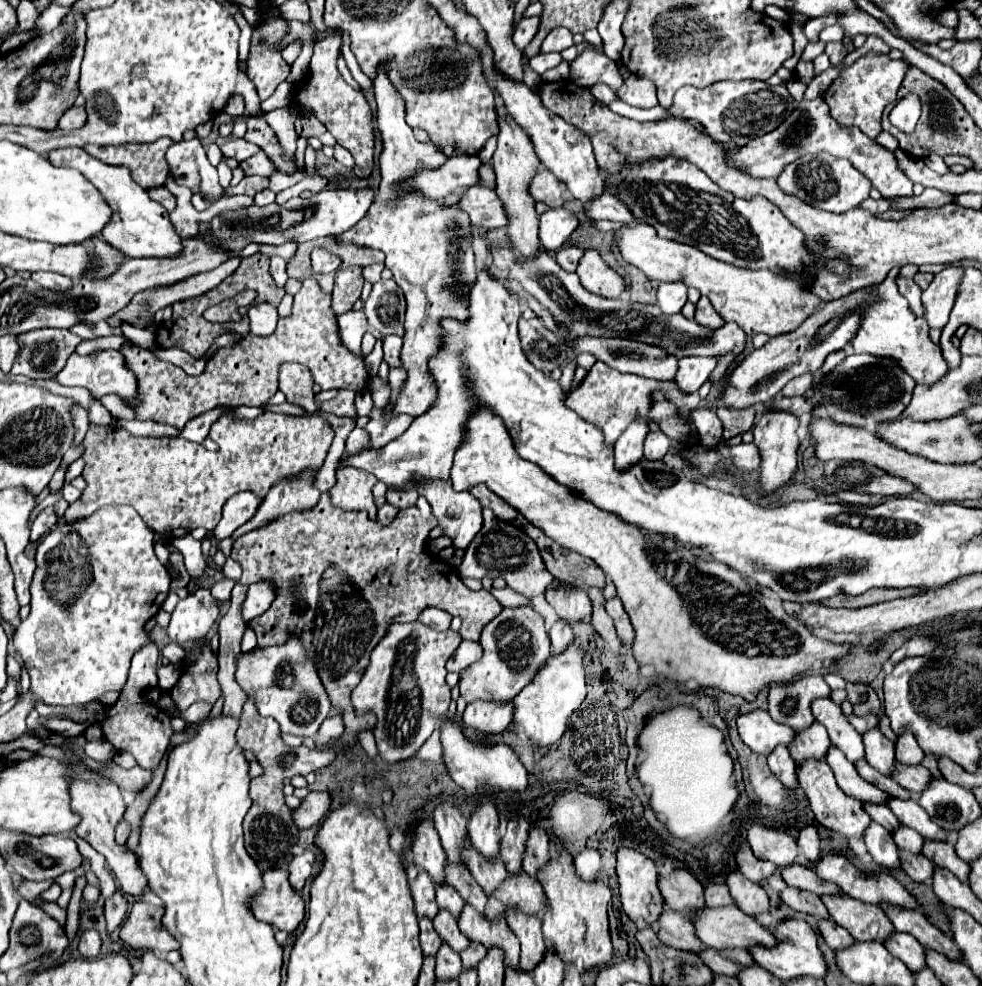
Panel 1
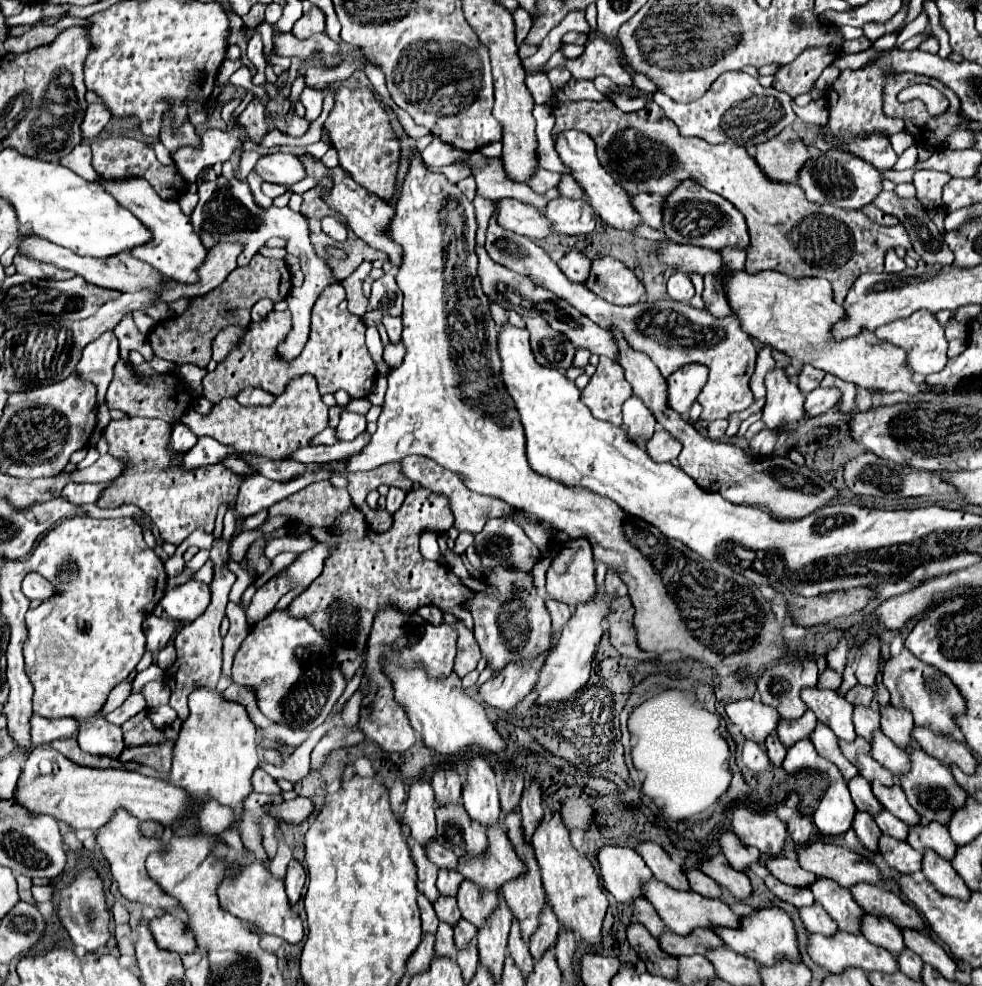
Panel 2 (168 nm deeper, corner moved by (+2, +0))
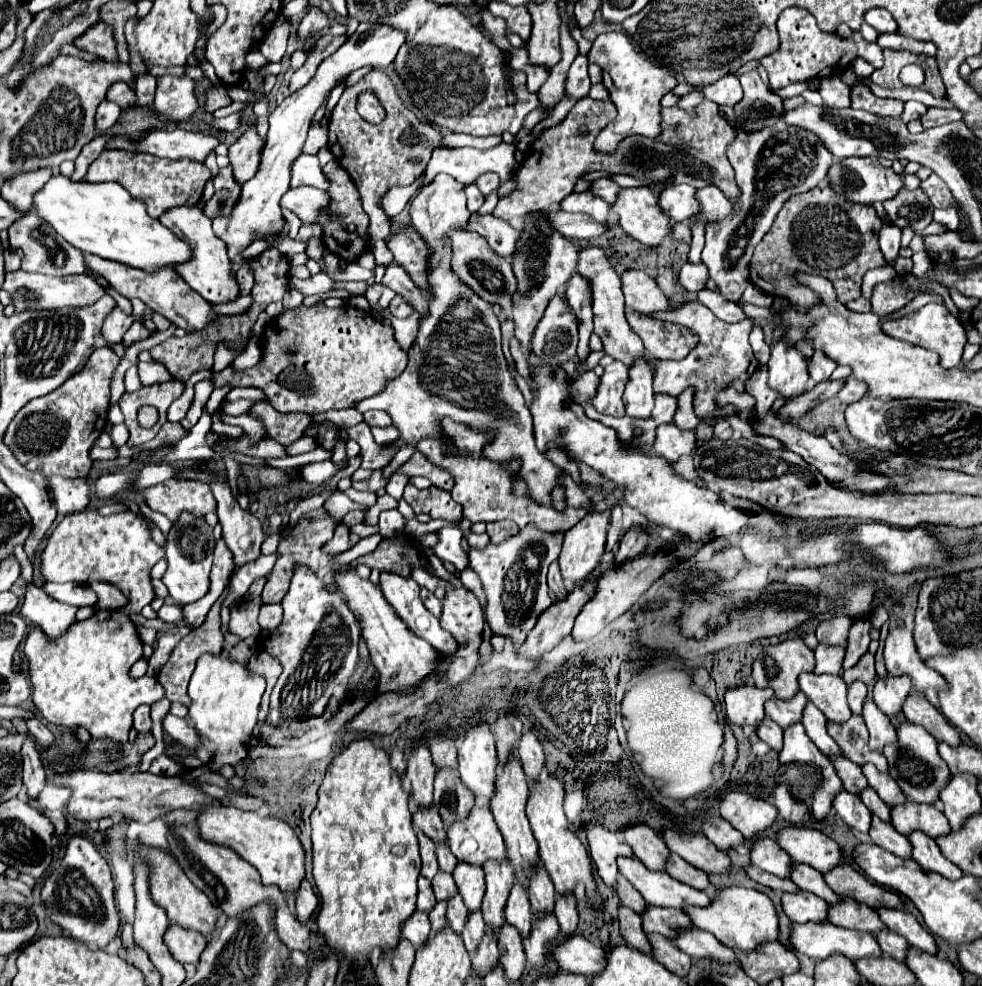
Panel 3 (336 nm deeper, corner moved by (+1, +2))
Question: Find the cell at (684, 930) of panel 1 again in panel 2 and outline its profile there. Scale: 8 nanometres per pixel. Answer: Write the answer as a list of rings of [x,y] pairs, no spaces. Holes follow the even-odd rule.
[[[637,898],[633,902],[633,916],[639,920],[639,924],[643,924],[651,932],[653,938],[661,938],[663,932],[667,930],[661,916],[657,914],[657,910],[645,898]]]

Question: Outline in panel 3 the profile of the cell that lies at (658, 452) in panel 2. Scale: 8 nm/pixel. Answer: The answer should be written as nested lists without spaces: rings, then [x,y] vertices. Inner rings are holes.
[[[662,424],[656,432],[654,452],[674,464],[680,456],[692,454],[696,448],[696,430],[680,430],[674,424]]]

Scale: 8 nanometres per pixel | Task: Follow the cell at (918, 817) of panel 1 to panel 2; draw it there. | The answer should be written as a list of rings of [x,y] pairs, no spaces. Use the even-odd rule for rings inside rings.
[[[873,782],[871,786],[873,786],[875,798],[883,804],[885,810],[889,810],[893,816],[897,816],[899,820],[903,820],[903,822],[909,824],[909,826],[921,824],[919,814],[911,808],[911,804],[907,802],[905,792],[903,792],[903,788],[901,788],[899,784],[887,788],[887,786],[883,786],[881,782]]]

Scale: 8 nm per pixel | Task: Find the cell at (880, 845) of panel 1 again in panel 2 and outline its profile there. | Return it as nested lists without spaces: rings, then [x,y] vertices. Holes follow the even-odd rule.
[[[857,812],[855,814],[855,820],[853,820],[853,830],[857,832],[857,838],[861,840],[861,844],[871,850],[871,852],[877,852],[879,850],[879,838],[881,838],[881,830],[877,826],[877,822],[869,816],[869,814],[863,814],[863,812]]]

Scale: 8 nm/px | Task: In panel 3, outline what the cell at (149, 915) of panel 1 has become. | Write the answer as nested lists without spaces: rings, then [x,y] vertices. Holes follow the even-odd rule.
[[[172,924],[164,936],[166,946],[170,948],[172,956],[182,964],[198,964],[200,954],[206,948],[206,938],[196,930],[186,930],[178,924]]]

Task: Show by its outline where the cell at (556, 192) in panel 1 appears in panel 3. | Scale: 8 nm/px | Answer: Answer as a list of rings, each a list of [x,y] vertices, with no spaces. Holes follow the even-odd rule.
[[[602,178],[602,180],[594,180],[594,184],[592,184],[590,190],[596,192],[596,196],[600,196],[600,198],[608,200],[610,204],[614,204],[616,198],[618,198],[618,192],[620,192],[622,188],[620,188],[614,180],[610,180],[610,178]]]

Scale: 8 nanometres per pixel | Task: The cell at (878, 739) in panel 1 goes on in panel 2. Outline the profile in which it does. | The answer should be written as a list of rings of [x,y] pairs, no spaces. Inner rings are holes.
[[[859,706],[853,712],[853,724],[855,724],[857,736],[861,736],[863,740],[867,740],[871,744],[873,742],[873,734],[877,730],[881,730],[881,714],[875,712],[873,708]]]

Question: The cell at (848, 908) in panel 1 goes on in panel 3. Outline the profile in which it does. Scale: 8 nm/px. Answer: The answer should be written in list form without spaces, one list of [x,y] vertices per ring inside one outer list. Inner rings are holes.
[[[792,862],[792,868],[790,868],[790,880],[796,882],[796,886],[800,890],[808,890],[816,896],[820,896],[822,900],[826,900],[828,904],[832,904],[838,894],[834,894],[828,884],[824,884],[824,878],[818,870],[814,870],[812,866],[806,866],[806,864],[800,864],[800,862]]]

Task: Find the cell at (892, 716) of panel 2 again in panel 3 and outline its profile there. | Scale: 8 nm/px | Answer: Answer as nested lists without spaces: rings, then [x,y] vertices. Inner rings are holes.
[[[886,676],[886,678],[878,678],[874,684],[874,702],[878,704],[878,708],[894,718],[900,714],[902,708],[902,700],[906,700],[908,692],[912,688],[912,680],[910,676]]]

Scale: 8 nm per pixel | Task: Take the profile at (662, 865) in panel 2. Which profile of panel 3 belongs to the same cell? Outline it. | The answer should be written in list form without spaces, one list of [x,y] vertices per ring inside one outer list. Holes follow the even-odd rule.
[[[634,824],[624,830],[624,840],[642,864],[650,870],[664,870],[670,850],[656,830],[646,824]]]

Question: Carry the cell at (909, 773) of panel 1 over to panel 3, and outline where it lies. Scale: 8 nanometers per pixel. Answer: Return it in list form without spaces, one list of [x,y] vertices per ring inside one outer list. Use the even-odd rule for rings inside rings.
[[[866,698],[862,716],[864,716],[868,732],[870,732],[870,748],[872,750],[882,750],[884,744],[896,740],[896,728],[888,720],[888,716],[878,710],[878,706],[874,704],[872,698]]]

